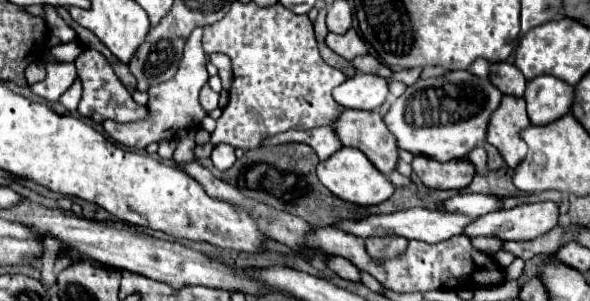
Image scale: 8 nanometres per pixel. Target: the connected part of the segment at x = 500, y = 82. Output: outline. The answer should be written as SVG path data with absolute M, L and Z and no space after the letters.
M495 63L489 73L489 81L505 95L523 97L525 93L525 77L513 63Z

